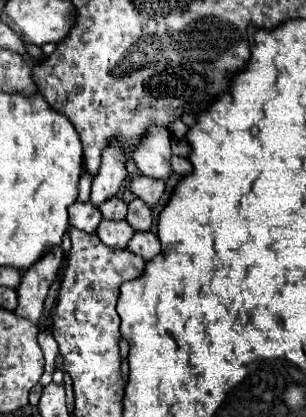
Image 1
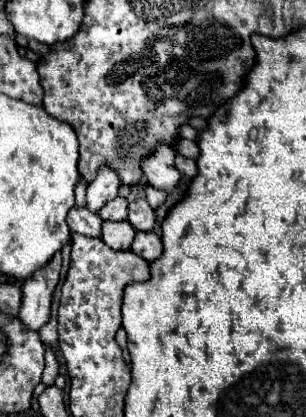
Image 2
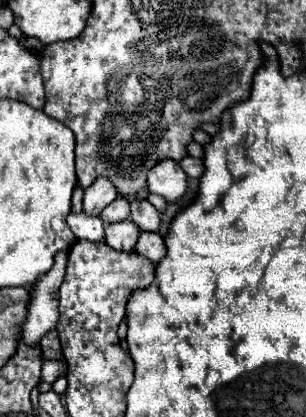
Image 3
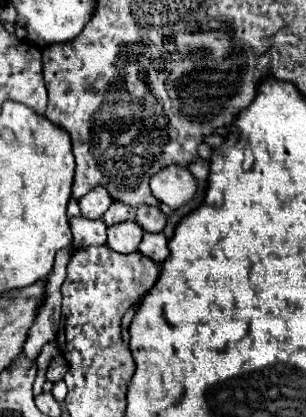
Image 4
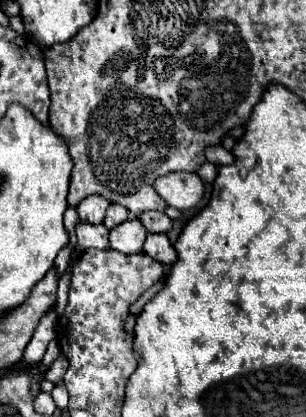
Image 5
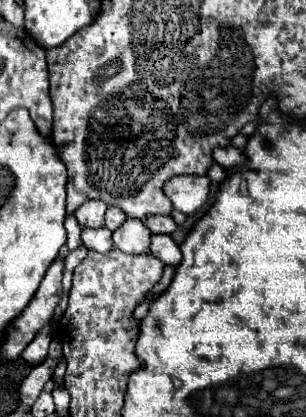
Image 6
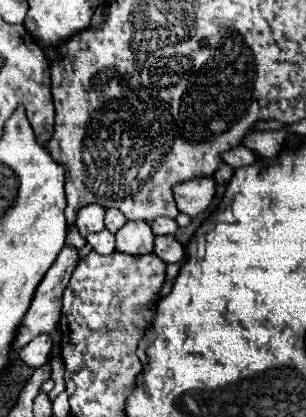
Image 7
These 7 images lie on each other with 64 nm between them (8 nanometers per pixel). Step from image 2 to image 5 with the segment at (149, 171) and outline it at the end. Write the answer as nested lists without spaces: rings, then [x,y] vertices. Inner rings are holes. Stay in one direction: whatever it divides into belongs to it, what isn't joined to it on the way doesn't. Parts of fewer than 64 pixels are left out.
[[[174,172],[172,176],[162,176],[156,180],[156,190],[160,190],[160,196],[168,202],[168,206],[190,210],[204,196],[204,182],[198,174]]]

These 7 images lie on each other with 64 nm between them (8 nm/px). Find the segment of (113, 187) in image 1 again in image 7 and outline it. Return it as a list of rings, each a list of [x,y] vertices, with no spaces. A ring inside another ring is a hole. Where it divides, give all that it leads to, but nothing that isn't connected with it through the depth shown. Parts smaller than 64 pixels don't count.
[[[88,204],[88,206],[84,206],[84,210],[78,212],[76,228],[78,228],[78,232],[84,240],[90,234],[96,234],[96,232],[104,230],[104,212],[106,210],[100,204]]]

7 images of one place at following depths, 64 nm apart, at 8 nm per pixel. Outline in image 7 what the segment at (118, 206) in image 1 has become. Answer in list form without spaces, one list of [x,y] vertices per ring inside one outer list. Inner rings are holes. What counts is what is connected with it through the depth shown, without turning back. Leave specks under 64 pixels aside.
[[[106,210],[106,228],[116,234],[118,228],[122,228],[126,224],[126,218],[122,212],[116,212],[116,210]]]

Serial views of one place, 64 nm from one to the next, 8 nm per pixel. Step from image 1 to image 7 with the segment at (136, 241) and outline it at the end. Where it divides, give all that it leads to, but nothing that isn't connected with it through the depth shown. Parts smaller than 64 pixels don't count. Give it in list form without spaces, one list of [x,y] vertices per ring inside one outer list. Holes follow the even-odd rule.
[[[156,236],[154,254],[160,256],[164,262],[180,262],[184,256],[184,246],[174,236]]]

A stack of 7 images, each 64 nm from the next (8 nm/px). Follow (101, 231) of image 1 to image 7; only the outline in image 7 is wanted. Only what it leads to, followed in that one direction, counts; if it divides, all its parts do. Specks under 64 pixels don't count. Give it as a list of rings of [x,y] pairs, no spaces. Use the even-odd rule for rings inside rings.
[[[126,222],[116,232],[116,250],[126,254],[154,252],[154,232],[148,222]]]

